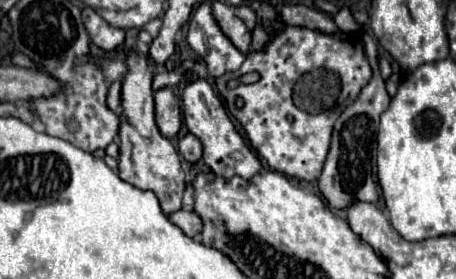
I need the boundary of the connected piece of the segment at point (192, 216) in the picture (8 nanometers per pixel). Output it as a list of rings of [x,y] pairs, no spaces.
[[[178,210],[178,212],[170,214],[168,218],[178,228],[182,228],[190,238],[200,240],[200,228],[202,228],[202,224],[200,224],[200,216],[196,216],[196,212],[192,212],[192,210]]]

